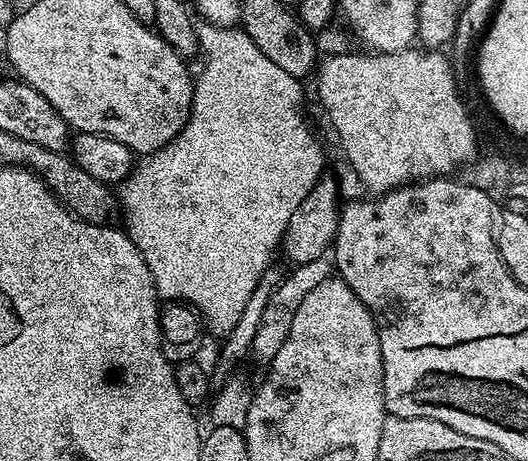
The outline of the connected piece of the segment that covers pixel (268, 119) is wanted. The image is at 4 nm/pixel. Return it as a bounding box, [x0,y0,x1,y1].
[116,22,324,338]

